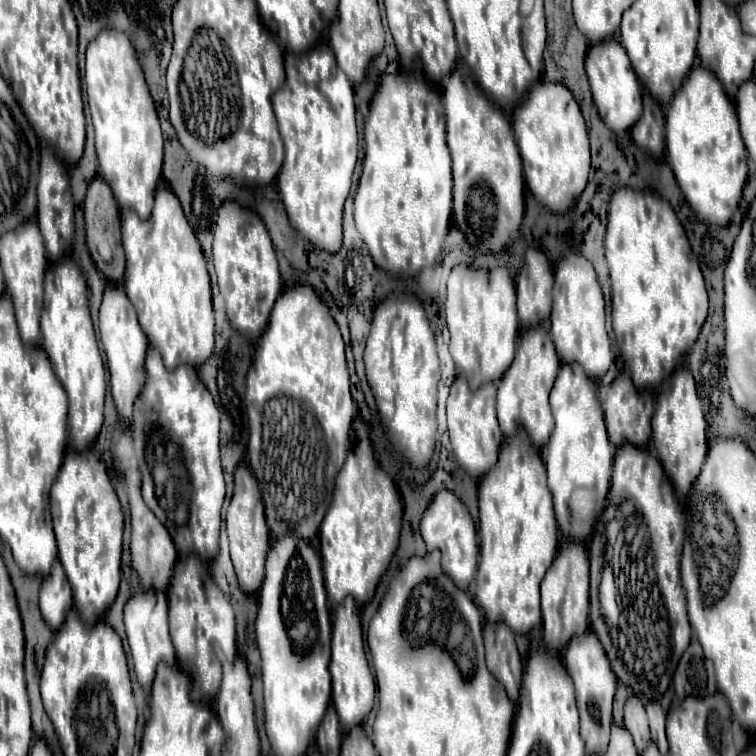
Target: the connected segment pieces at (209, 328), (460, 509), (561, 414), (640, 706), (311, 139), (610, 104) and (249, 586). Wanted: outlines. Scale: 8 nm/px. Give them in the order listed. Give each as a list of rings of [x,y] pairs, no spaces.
[[[158,185],[158,193],[154,193],[154,213],[150,221],[142,221],[136,213],[122,211],[122,245],[126,251],[126,275],[124,275],[124,291],[130,303],[136,309],[142,331],[148,341],[156,345],[164,357],[168,369],[176,369],[178,365],[200,367],[212,353],[214,347],[214,311],[212,311],[212,293],[210,293],[210,275],[206,269],[206,257],[186,215],[182,213],[182,203],[166,185]]]
[[[442,489],[440,493],[434,495],[432,503],[424,511],[422,521],[420,521],[420,533],[428,551],[440,549],[442,569],[454,579],[456,587],[466,591],[478,567],[478,533],[476,533],[476,523],[468,507],[452,491]]]
[[[562,365],[554,389],[550,393],[552,415],[556,427],[546,445],[546,469],[548,469],[548,487],[554,493],[554,511],[564,537],[584,541],[596,517],[600,515],[608,489],[614,447],[608,441],[604,413],[598,401],[596,385],[578,369],[578,365]]]
[[[634,693],[626,699],[626,705],[624,705],[624,725],[632,733],[638,753],[642,753],[650,741],[648,717],[646,717],[644,707],[646,707],[646,703],[642,701],[642,697],[634,697]]]
[[[314,49],[312,55],[286,55],[286,81],[274,93],[272,107],[278,119],[280,135],[284,139],[286,159],[278,173],[278,191],[286,205],[292,227],[298,229],[302,237],[306,237],[312,245],[336,253],[342,241],[342,211],[344,201],[350,191],[356,159],[358,159],[358,131],[356,131],[356,109],[354,109],[354,93],[352,83],[346,73],[336,67],[336,57],[330,49],[320,51]]]
[[[616,39],[602,41],[602,45],[592,45],[586,55],[586,73],[590,79],[594,103],[604,123],[612,131],[630,129],[642,115],[642,93],[640,93],[640,81],[634,69],[630,69],[630,59],[626,57],[626,49],[622,49],[622,45]]]
[[[242,461],[234,473],[234,495],[226,513],[226,531],[240,587],[246,593],[256,593],[264,579],[264,561],[270,547],[270,531],[266,529],[266,517],[262,513],[262,493],[258,493],[258,481],[254,481],[254,473],[246,469],[246,461]]]

